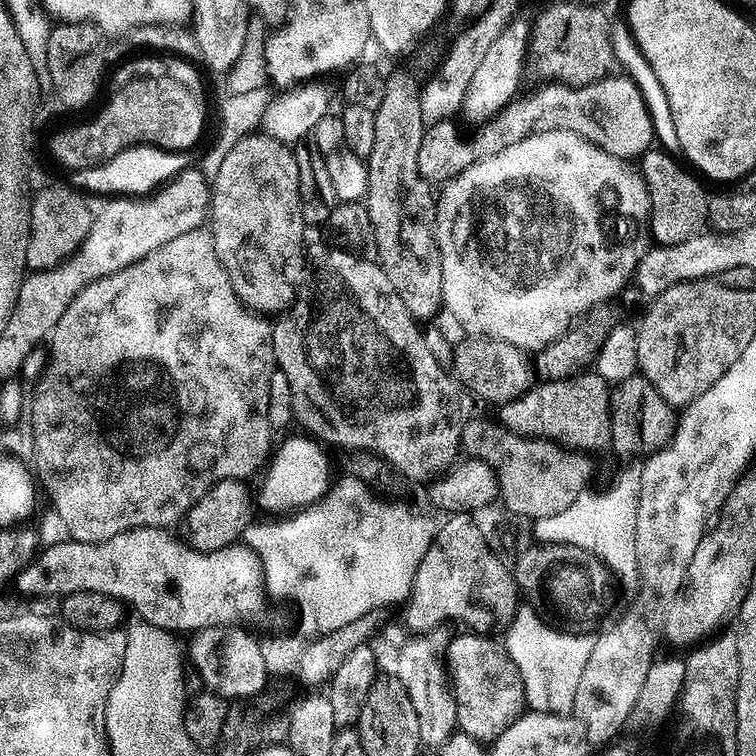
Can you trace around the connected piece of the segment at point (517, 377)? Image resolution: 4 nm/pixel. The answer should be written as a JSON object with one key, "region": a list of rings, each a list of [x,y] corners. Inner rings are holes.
{"region":[[[464,338],[455,345],[451,371],[461,385],[464,384],[476,396],[489,400],[495,406],[509,404],[523,396],[534,384],[534,368],[526,357],[525,349],[515,348],[501,340]],[[533,378],[533,380],[532,380]]]}

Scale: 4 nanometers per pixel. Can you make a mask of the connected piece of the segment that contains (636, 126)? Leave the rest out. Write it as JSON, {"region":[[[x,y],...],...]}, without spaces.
{"region":[[[609,74],[603,80],[581,88],[569,88],[567,85],[551,82],[537,88],[540,89],[533,96],[521,95],[513,98],[487,124],[479,125],[472,140],[462,140],[452,120],[427,125],[422,146],[418,146],[420,177],[433,186],[443,186],[482,158],[490,158],[506,146],[522,142],[522,138],[532,135],[533,132],[545,132],[555,128],[574,130],[574,134],[606,150],[606,154],[614,154],[629,162],[635,161],[653,147],[652,119],[646,110],[646,102],[638,86],[634,86],[634,82],[627,76]]]}

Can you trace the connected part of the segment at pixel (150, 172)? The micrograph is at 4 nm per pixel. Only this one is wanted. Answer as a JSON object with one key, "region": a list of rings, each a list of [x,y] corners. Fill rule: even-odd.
{"region":[[[135,144],[133,148],[114,154],[114,158],[110,158],[105,164],[73,171],[71,183],[85,193],[108,192],[104,194],[127,194],[139,198],[157,191],[169,180],[179,176],[189,167],[188,156],[187,151],[170,152],[167,148],[155,148],[152,144]]]}

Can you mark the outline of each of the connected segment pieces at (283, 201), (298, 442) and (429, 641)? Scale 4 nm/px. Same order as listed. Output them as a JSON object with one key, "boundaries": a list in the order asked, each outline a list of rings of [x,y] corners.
{"boundaries":[[[[253,134],[242,138],[234,146],[234,150],[223,159],[223,165],[219,169],[218,176],[210,182],[210,231],[214,238],[214,250],[218,254],[218,262],[222,262],[222,266],[230,278],[230,286],[234,286],[234,294],[238,294],[240,301],[257,314],[269,314],[268,312],[287,313],[288,309],[292,307],[294,293],[292,293],[292,284],[288,281],[287,274],[284,273],[284,267],[288,264],[288,255],[303,242],[304,231],[306,231],[306,225],[302,218],[302,206],[300,205],[298,162],[294,162],[294,154],[289,145],[283,144],[280,140],[275,140],[273,136]]],[[[304,434],[299,435],[292,436],[281,444],[279,441],[263,473],[264,485],[260,488],[260,496],[258,492],[259,507],[261,504],[272,512],[280,512],[276,514],[288,514],[293,510],[303,510],[309,504],[315,504],[328,491],[330,479],[328,480],[328,456],[323,452],[325,449],[315,439]]],[[[433,630],[427,634],[416,634],[400,648],[400,653],[396,656],[396,668],[394,674],[406,686],[406,694],[410,694],[410,702],[414,702],[414,714],[418,714],[418,730],[420,731],[421,745],[439,746],[445,744],[457,731],[456,722],[456,699],[452,697],[452,686],[450,683],[450,672],[446,667],[446,649],[450,643],[450,636],[440,632],[444,630]]]]}

